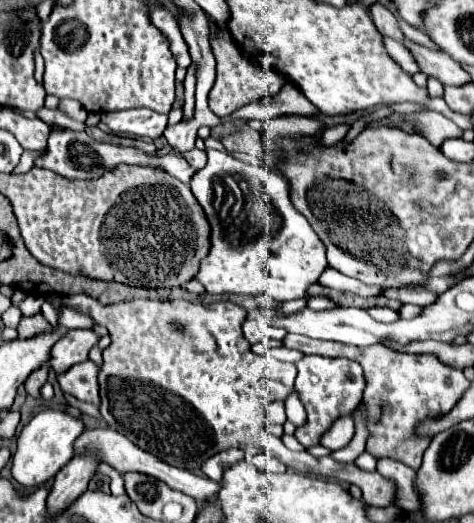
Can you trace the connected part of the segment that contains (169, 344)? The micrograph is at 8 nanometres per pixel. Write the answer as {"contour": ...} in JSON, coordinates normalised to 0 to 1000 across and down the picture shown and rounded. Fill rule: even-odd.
{"contour":[[[179,562],[135,568],[135,579],[148,591],[186,598],[198,621],[228,625],[228,641],[236,648],[232,663],[215,671],[219,694],[211,698],[207,736],[211,736],[211,793],[228,816],[245,820],[262,836],[270,836],[295,859],[329,870],[354,889],[371,889],[384,897],[418,897],[439,874],[473,862],[473,859],[511,859],[523,874],[544,866],[574,866],[603,893],[633,904],[662,904],[713,924],[747,924],[764,939],[764,954],[789,969],[831,966],[831,931],[819,916],[802,912],[793,901],[772,904],[751,889],[709,885],[696,874],[658,874],[654,866],[612,862],[595,847],[591,836],[565,828],[565,797],[561,774],[582,763],[603,763],[603,755],[620,740],[624,702],[616,694],[586,690],[570,679],[540,679],[527,667],[527,656],[511,644],[506,621],[519,610],[515,587],[489,576],[460,576],[443,583],[401,579],[401,576],[321,576],[321,572],[283,572],[253,576],[241,583],[211,583],[205,572]],[[363,614],[388,621],[388,637],[363,629]]]}

